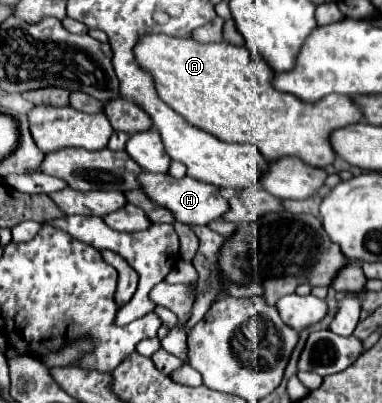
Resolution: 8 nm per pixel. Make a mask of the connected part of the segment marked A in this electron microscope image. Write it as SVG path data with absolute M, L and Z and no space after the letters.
M147 34L139 38L135 46L135 58L137 62L153 72L155 88L159 98L171 106L175 112L179 112L189 124L207 130L213 136L219 136L223 142L233 144L253 144L261 150L267 162L279 158L279 156L297 156L305 164L325 168L335 162L337 154L331 146L331 132L337 128L345 128L351 124L357 124L363 120L363 112L349 96L331 94L315 104L301 102L299 98L279 92L273 88L275 72L263 58L253 58L247 48L233 46L229 42L217 42L217 44L201 44L191 38L173 38L165 34Z

